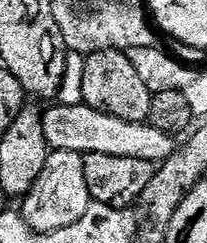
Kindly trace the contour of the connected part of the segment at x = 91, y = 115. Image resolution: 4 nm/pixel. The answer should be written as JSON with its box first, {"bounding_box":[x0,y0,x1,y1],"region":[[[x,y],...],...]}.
{"bounding_box":[43,104,178,164],"region":[[[52,104],[49,110],[43,111],[44,115],[44,131],[46,132],[46,140],[48,141],[49,151],[63,152],[66,154],[101,154],[102,156],[126,156],[134,160],[146,160],[153,164],[164,162],[178,149],[178,142],[175,142],[170,135],[158,127],[152,126],[148,122],[131,122],[130,120],[122,120],[118,116],[110,116],[101,110],[95,110],[87,104],[79,104],[80,106],[56,106],[60,104]]]}

